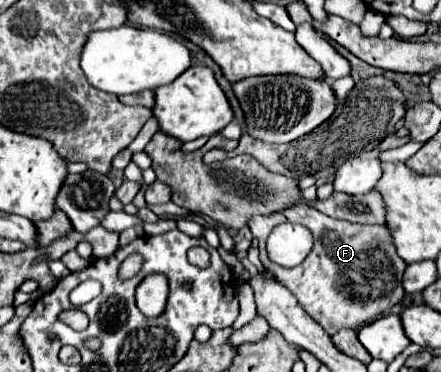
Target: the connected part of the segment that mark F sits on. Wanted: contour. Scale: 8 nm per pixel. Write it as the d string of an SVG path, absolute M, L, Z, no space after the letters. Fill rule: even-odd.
M306 206L306 226L314 234L312 252L298 268L280 268L268 260L266 254L266 238L278 220L288 220L286 212L274 212L268 216L250 218L248 226L252 234L258 238L260 262L266 270L286 286L304 308L330 336L342 328L360 328L362 324L380 318L394 304L398 304L404 296L402 274L406 270L406 262L396 254L392 244L392 236L388 226L362 226L352 224L348 220L330 218L318 212L312 206Z

